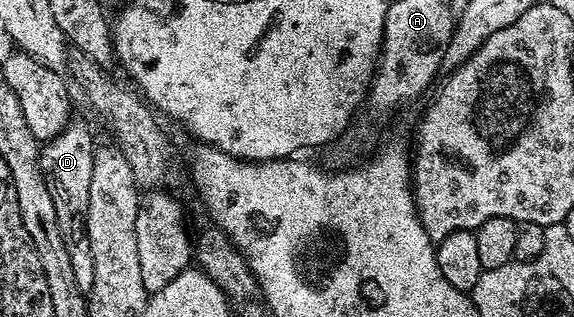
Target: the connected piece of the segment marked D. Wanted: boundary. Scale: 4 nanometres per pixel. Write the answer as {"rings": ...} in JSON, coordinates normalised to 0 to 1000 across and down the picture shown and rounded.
{"rings":[[[134,379],[122,382],[103,429],[77,451],[71,467],[71,539],[82,568],[82,606],[89,606],[89,631],[96,640],[103,732],[124,817],[131,886],[150,921],[166,883],[166,820],[159,820],[159,757],[152,744],[152,644],[159,631],[164,470],[160,416]]]}

